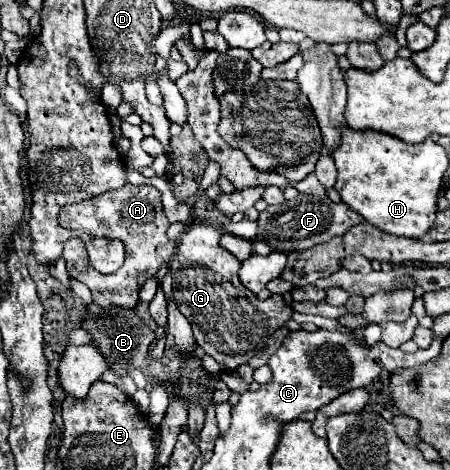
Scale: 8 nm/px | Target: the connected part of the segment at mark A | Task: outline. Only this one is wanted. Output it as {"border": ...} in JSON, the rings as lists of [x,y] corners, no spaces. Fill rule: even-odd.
{"border":[[[126,183],[118,191],[106,191],[92,199],[84,199],[76,205],[62,207],[58,221],[64,229],[120,239],[126,245],[124,265],[116,273],[96,275],[96,285],[90,285],[94,287],[90,289],[94,303],[104,309],[110,309],[112,305],[134,307],[138,303],[138,289],[142,287],[142,283],[148,277],[154,277],[160,265],[170,261],[174,255],[176,243],[166,237],[166,229],[170,227],[170,223],[162,209],[160,191],[152,185]],[[124,231],[128,231],[128,235],[124,235]]]}

